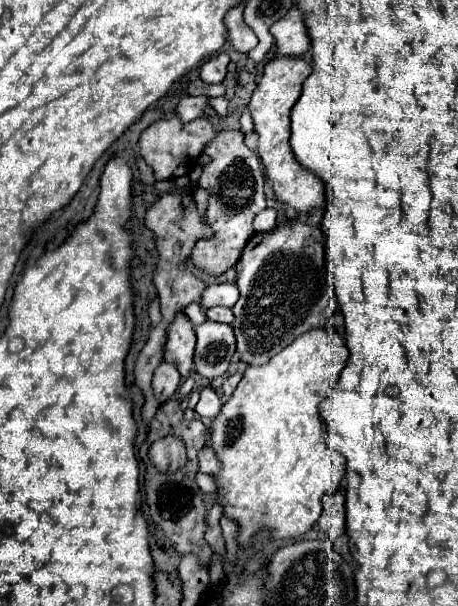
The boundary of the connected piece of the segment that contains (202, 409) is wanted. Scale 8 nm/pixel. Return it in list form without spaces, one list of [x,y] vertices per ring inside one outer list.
[[[205,387],[205,389],[201,391],[199,403],[195,405],[197,415],[203,417],[203,419],[215,419],[221,409],[223,409],[223,401],[221,401],[221,397],[217,395],[217,391],[215,391],[213,387]]]

